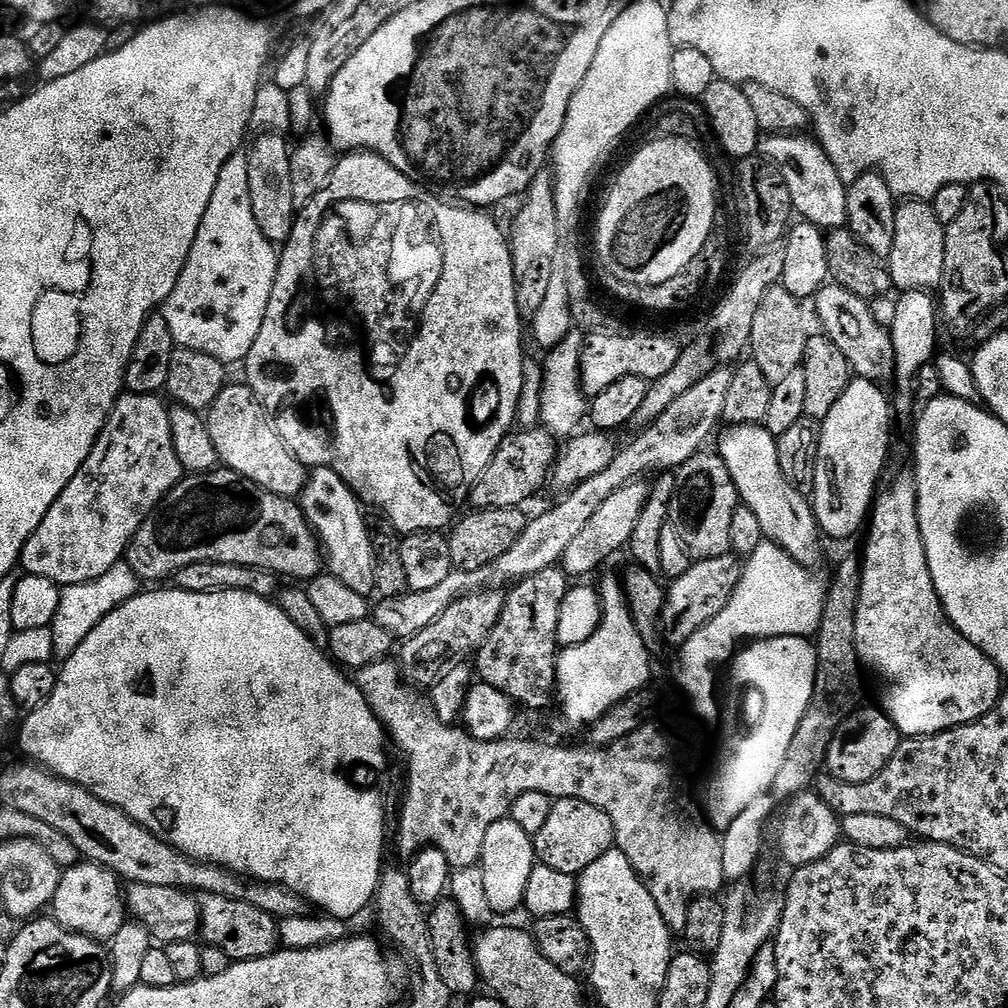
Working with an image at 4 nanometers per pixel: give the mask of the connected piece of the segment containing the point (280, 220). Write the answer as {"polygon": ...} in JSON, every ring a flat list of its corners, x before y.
{"polygon":[[272,132,258,137,252,145,250,144,247,145,246,155,248,157,250,206,254,206,254,219,258,221,262,234,266,234,269,242,282,246,290,238,290,230,298,224,298,207,294,202,290,176,290,144]]}

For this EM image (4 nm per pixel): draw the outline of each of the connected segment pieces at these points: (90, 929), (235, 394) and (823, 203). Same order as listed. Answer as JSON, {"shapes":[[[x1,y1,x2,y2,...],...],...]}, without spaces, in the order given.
{"shapes":[[[81,862,63,869,50,905,50,916,68,932,110,942,126,922,126,892,120,877,105,864,95,862]],[[244,382,232,383,225,383,224,389,218,394,218,398,214,398,214,402,206,410,210,439,214,442,214,450,218,454,220,464,225,468,234,469,235,472,250,478,252,482,274,494,289,498,299,497,300,493,304,491,305,466,300,464,298,458,286,447,282,438,276,432,269,413,265,411,261,402,256,399,255,394,248,385]],[[764,134,758,152,782,174,786,190,790,190,792,211,800,220,825,230,847,225,848,184,834,170,834,162,830,162,819,140,808,134]]]}

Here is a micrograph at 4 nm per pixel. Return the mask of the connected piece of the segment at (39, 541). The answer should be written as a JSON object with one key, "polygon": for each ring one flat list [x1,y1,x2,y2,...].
{"polygon":[[128,392,121,395,107,422,94,442,80,472,68,480,68,485,58,494,54,506,46,510,46,518,30,534,20,555,19,567,27,575,50,578,56,584,67,586,90,582,110,570,110,566,121,563,127,553,134,534,144,524,144,519,153,512,169,490,185,475,174,450,174,438,170,434,169,405,160,401,159,395]]}

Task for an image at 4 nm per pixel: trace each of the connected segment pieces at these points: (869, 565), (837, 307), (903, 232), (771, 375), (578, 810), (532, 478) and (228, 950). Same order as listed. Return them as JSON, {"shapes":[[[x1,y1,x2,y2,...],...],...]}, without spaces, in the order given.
{"shapes":[[[911,472,900,473,888,486,877,495,870,513,870,527,868,532,868,545,862,551,862,571,860,574,860,615,858,617,858,647,860,655,865,661,868,660,876,667,878,675,884,679,884,684,888,687,888,693,884,696,883,711,894,722,896,729,900,731,901,737,919,738,922,736,933,736,939,732,949,732,952,728,960,728,964,724,975,724,982,717,987,716,999,705,1002,695,1002,679,1003,675,999,665,987,651,981,647,979,643,971,641,952,623,947,614,945,605,937,593,934,586,933,576,931,574,928,559,926,558,926,546,922,540,922,530,918,520,918,502,917,502,917,486,915,475]],[[832,282,820,289,814,297,816,316,820,319,823,335,830,337,834,346,846,354,846,362,850,362,853,373,862,380,884,382,896,370,894,362,894,346,892,333,885,325,878,322,872,313,872,305,850,290]],[[905,199,896,209,894,246,886,258,893,289,900,292,932,290,944,279,944,230,931,203]],[[779,286,771,288,762,298,762,306,758,306,758,314,754,314,752,342,750,345,751,359,766,374,766,382,772,385,782,382,792,371,802,367,806,354,806,342,809,329,804,329,804,312,801,301]],[[572,802,566,807,569,808,555,807,549,813,548,820,538,828,535,845,544,866,576,878,586,870,586,866,594,866,602,854,613,848,616,843,616,827,610,814,594,804]],[[528,426,508,433,499,444,486,470,469,491,469,501,475,509,516,508,527,505,527,500,550,480,552,465,558,455,558,440,543,426]],[[203,893,200,902,199,935,204,944,218,946,234,962,237,960,253,960,268,956,277,951,280,944,280,930,276,917,266,914,258,906,250,906,250,902,242,902,234,898,224,898,222,894]]]}

